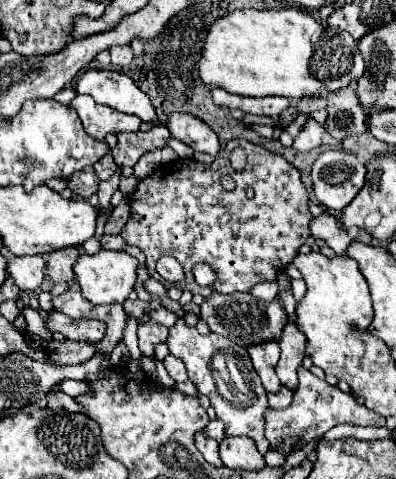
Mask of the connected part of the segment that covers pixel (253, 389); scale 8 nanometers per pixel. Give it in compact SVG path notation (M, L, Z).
M177 319L175 325L169 329L167 347L171 355L179 357L187 371L189 379L197 385L199 393L207 395L211 399L211 407L217 413L217 419L225 425L225 435L245 435L251 437L259 449L261 455L269 451L269 443L265 439L265 419L263 413L267 409L267 391L263 391L263 385L259 383L259 375L255 375L255 369L251 367L251 357L245 347L239 347L227 337L221 337L217 333L199 335L195 327L189 327L183 319Z

